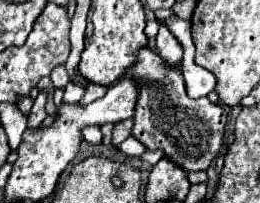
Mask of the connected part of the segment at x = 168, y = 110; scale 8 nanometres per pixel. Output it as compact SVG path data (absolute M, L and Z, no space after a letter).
M150 48L140 50L138 62L128 70L128 76L136 78L140 86L132 136L148 150L162 150L168 160L186 172L206 170L210 162L220 156L224 126L228 122L226 112L208 98L192 100L186 94L182 72L168 68L168 64Z

